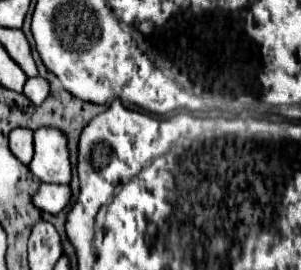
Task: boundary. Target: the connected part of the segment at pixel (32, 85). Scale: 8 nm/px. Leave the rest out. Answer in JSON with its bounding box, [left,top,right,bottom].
[23,77,49,105]

